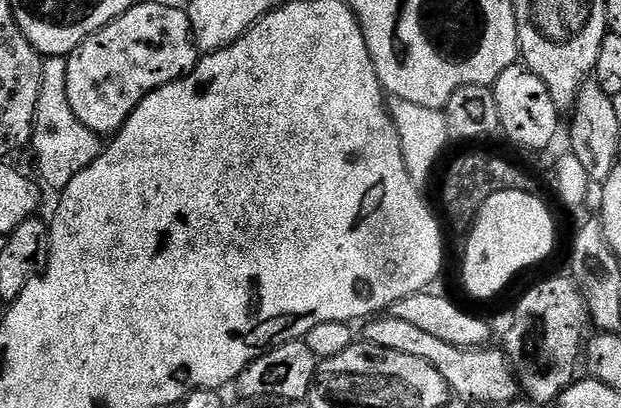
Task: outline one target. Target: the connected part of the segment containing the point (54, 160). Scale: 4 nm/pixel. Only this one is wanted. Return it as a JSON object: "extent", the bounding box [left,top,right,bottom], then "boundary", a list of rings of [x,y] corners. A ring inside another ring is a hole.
{"extent":[30,57,98,192],"boundary":[[[67,57],[44,59],[42,88],[38,91],[38,108],[34,112],[34,132],[30,143],[30,150],[36,153],[36,170],[40,173],[41,178],[39,181],[45,187],[48,185],[53,192],[64,190],[66,184],[70,184],[70,180],[74,180],[74,176],[78,176],[78,172],[82,172],[82,168],[89,166],[98,153],[98,145],[96,146],[98,135],[90,132],[90,128],[86,128],[86,124],[82,124],[82,120],[78,120],[78,116],[74,116],[74,108],[70,108],[70,99],[66,97],[67,63]]]}

